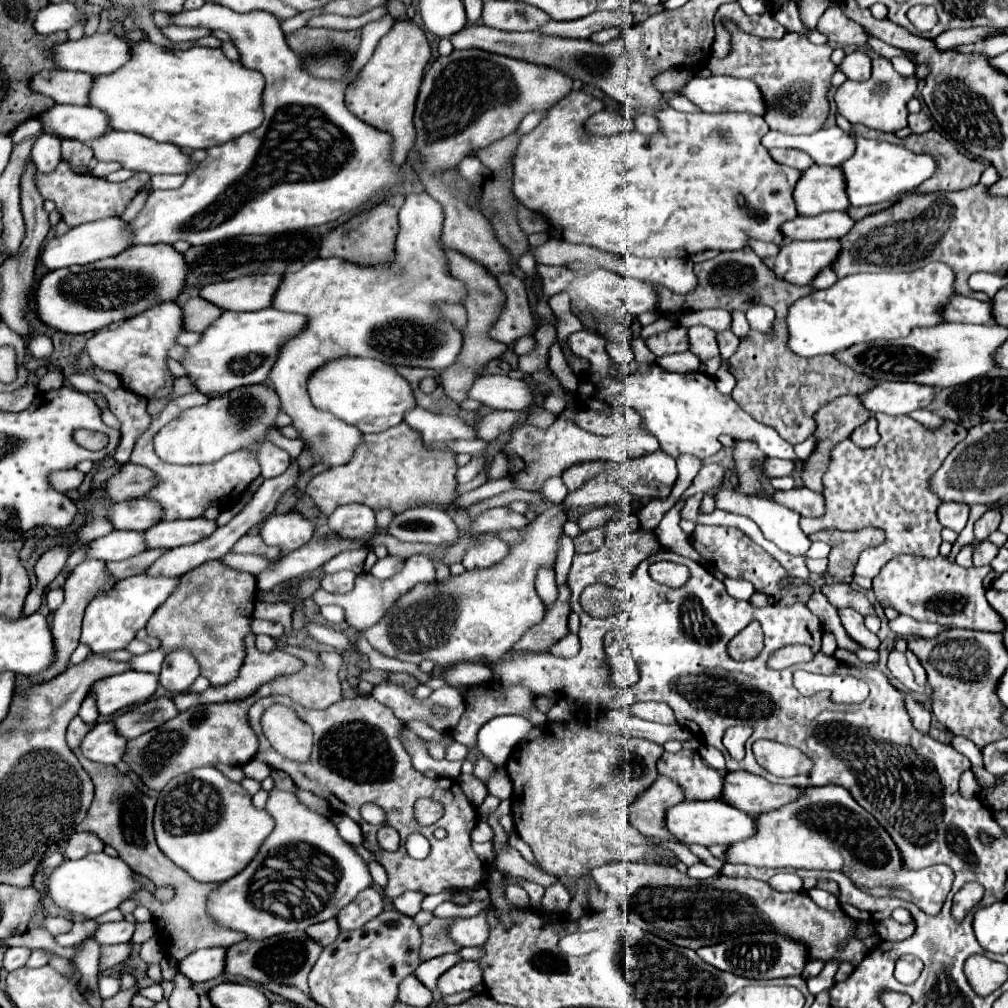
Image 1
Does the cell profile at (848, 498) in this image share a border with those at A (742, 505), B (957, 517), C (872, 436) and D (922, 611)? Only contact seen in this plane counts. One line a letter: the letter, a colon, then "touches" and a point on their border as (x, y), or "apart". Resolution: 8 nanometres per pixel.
A: touches (802, 529)
B: touches (937, 516)
C: touches (872, 445)
D: touches (908, 554)

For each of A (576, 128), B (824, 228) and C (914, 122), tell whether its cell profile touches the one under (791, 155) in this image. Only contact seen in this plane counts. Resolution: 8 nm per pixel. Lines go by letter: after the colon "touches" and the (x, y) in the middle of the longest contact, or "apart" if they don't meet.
A: touches (782, 163)
B: apart
C: apart

